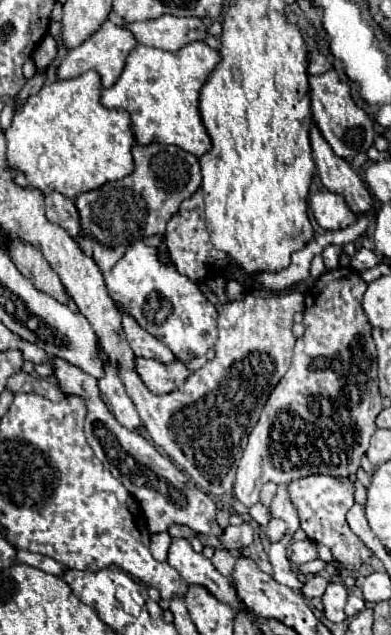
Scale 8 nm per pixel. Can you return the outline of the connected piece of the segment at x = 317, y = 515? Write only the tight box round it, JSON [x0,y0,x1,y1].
[289,475,371,573]

